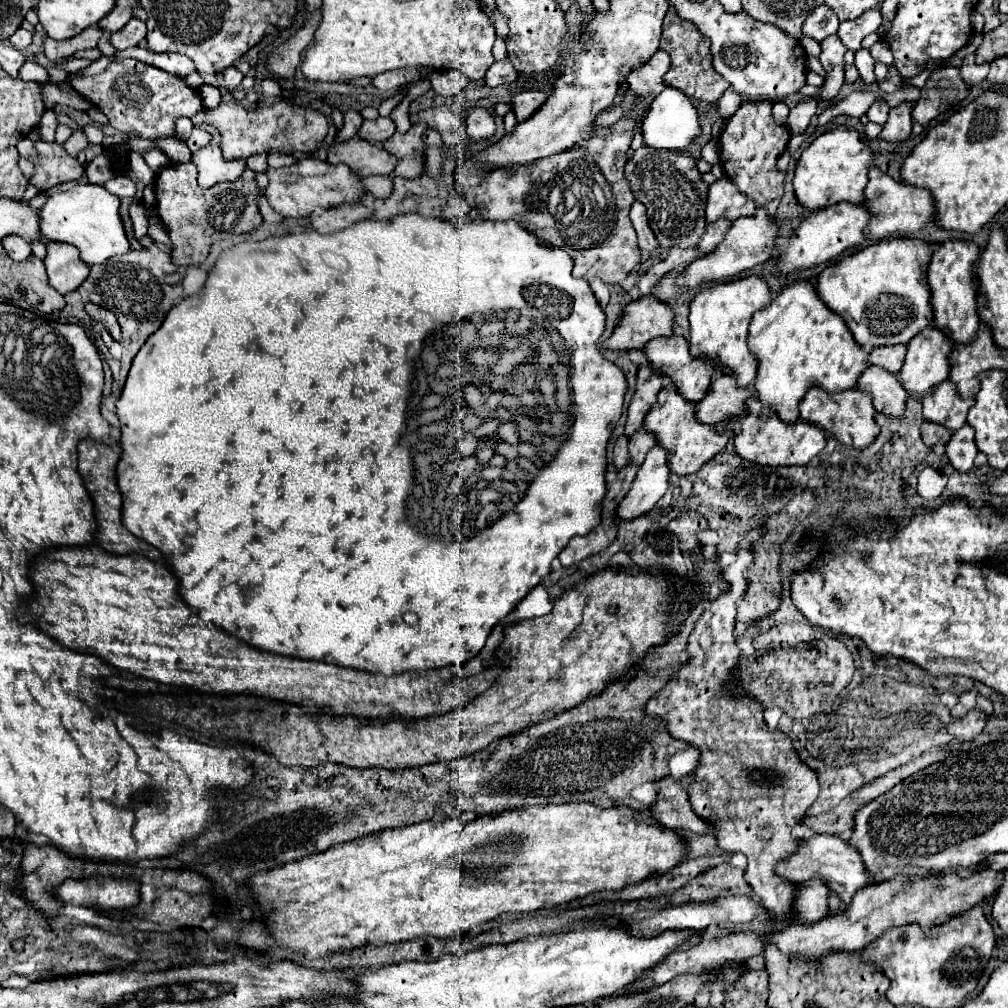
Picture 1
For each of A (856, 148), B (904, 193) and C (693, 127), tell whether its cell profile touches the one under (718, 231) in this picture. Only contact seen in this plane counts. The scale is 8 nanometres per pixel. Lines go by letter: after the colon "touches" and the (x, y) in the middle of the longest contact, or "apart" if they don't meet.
A: apart
B: apart
C: apart

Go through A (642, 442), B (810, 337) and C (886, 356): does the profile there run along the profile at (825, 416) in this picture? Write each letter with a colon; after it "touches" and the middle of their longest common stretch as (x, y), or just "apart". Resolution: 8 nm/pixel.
A: apart
B: touches (821, 389)
C: apart

